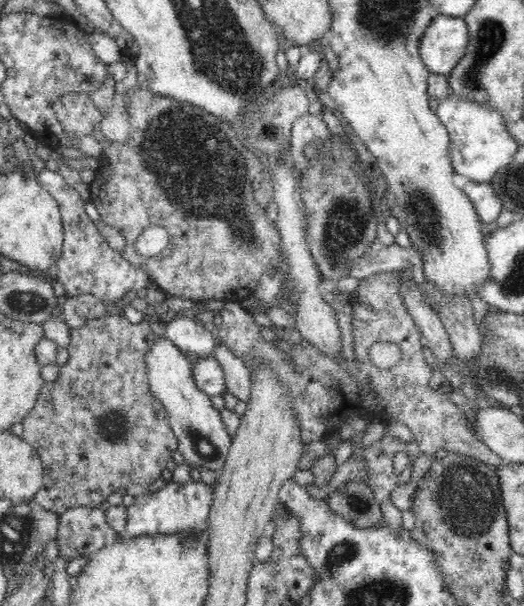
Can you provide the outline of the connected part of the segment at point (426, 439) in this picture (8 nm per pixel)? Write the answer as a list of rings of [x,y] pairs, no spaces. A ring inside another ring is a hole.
[[[399,272],[373,273],[357,282],[357,289],[349,296],[357,363],[348,359],[337,362],[305,340],[291,345],[288,352],[284,351],[275,342],[265,341],[261,336],[261,326],[237,301],[225,301],[225,307],[220,311],[222,325],[217,335],[235,357],[243,360],[252,381],[259,360],[272,364],[274,375],[292,394],[292,407],[306,444],[337,435],[349,417],[360,417],[367,421],[379,419],[385,428],[393,418],[397,418],[411,429],[419,451],[428,457],[433,458],[437,451],[444,449],[449,454],[467,455],[492,466],[499,467],[506,463],[465,426],[463,413],[451,402],[449,395],[429,387],[434,371],[423,356],[421,332],[403,302]],[[378,342],[392,342],[400,347],[402,355],[395,369],[381,371],[371,359],[371,349]],[[372,391],[378,395],[368,394]]]

